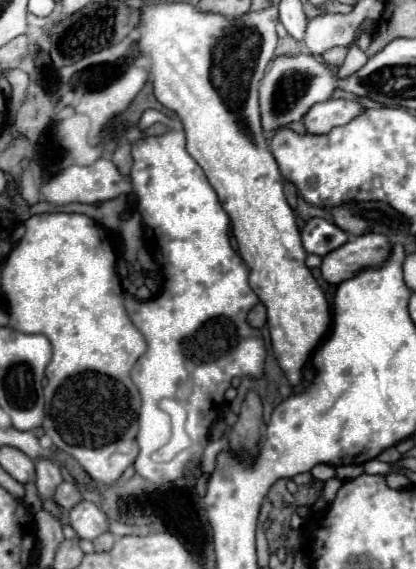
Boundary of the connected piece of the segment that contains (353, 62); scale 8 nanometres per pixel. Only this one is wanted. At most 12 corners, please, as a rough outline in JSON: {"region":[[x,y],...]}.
{"region":[[348,47],[348,57],[338,69],[338,77],[348,77],[358,71],[366,55],[356,47]]}

